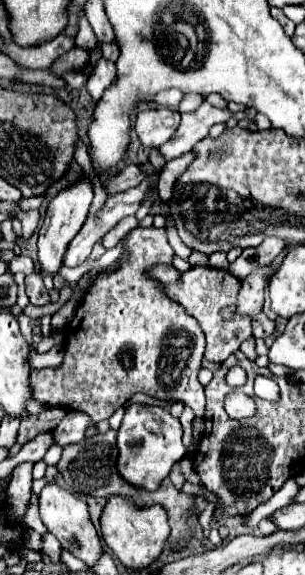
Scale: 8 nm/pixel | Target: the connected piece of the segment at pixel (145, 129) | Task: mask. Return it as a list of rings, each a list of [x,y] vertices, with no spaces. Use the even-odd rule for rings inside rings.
[[[146,109],[136,115],[136,135],[144,147],[166,143],[180,125],[180,113],[172,109]]]

